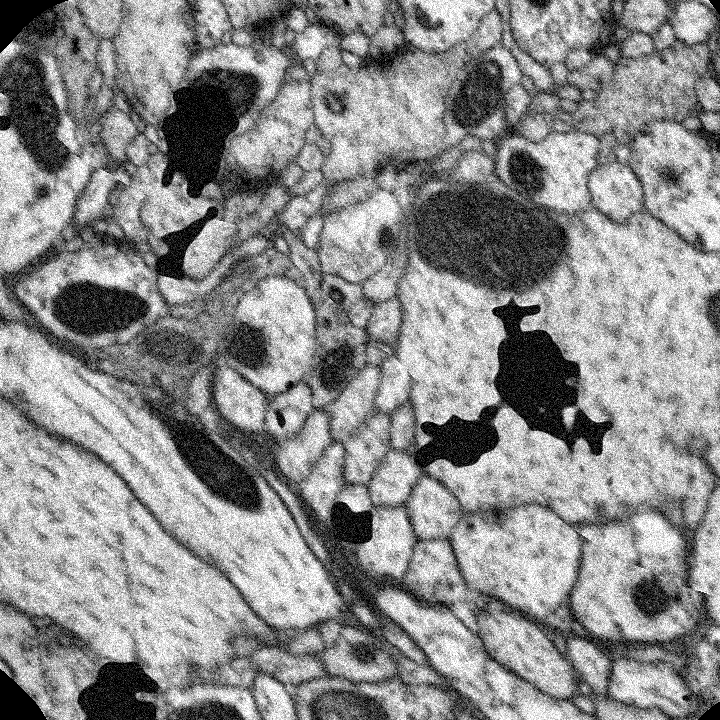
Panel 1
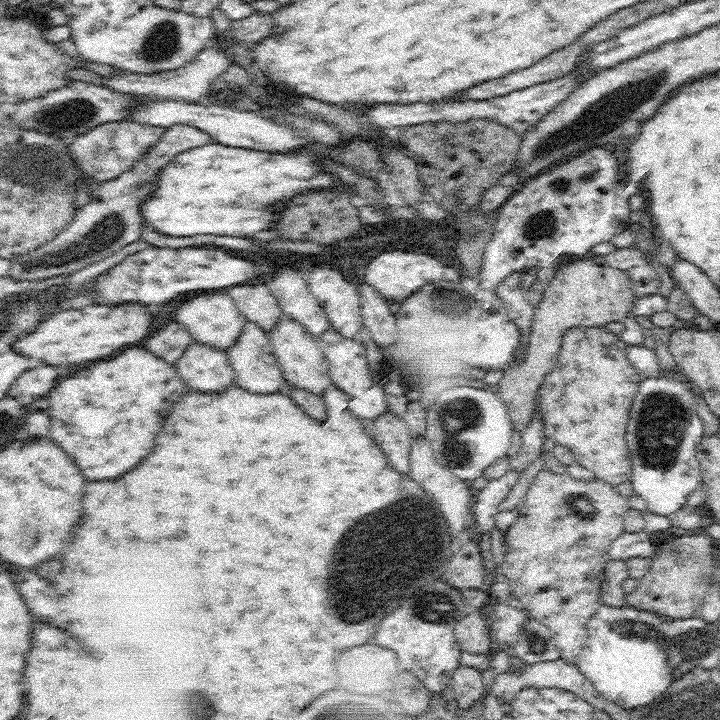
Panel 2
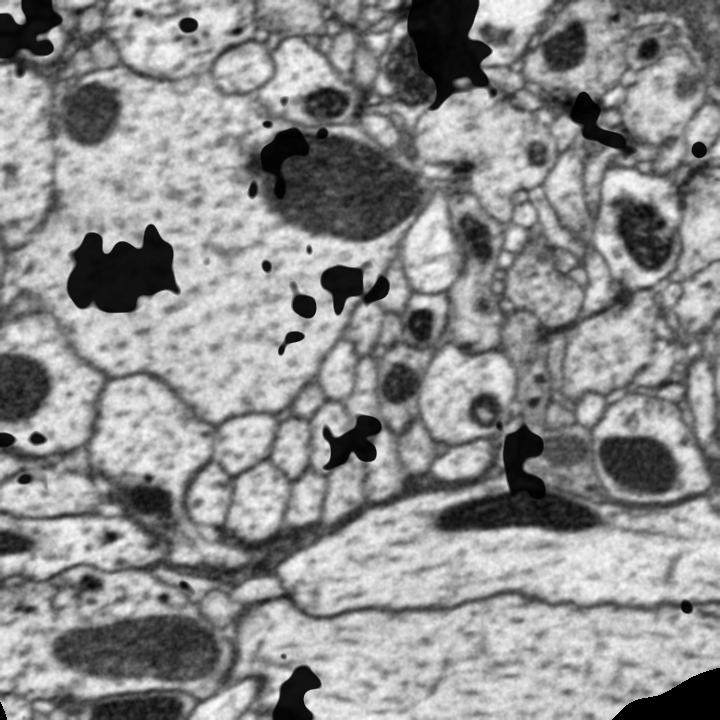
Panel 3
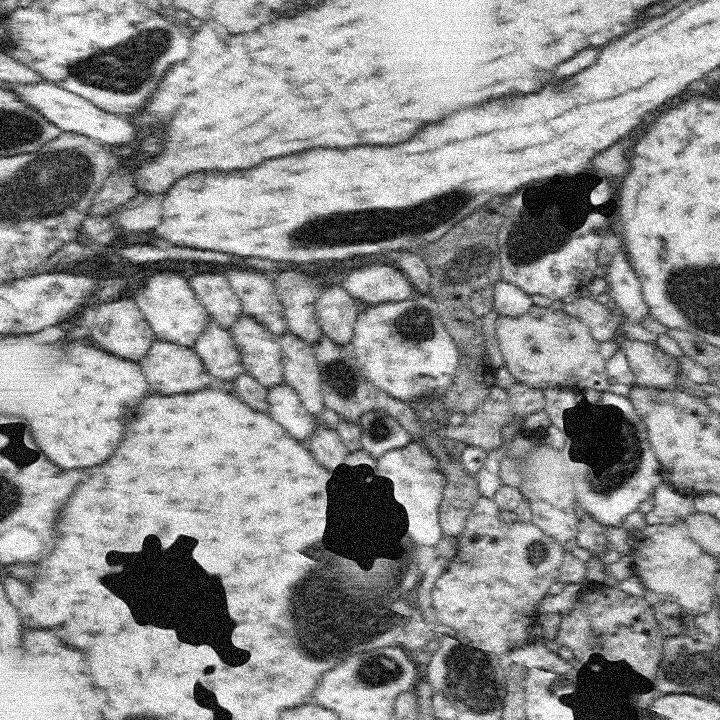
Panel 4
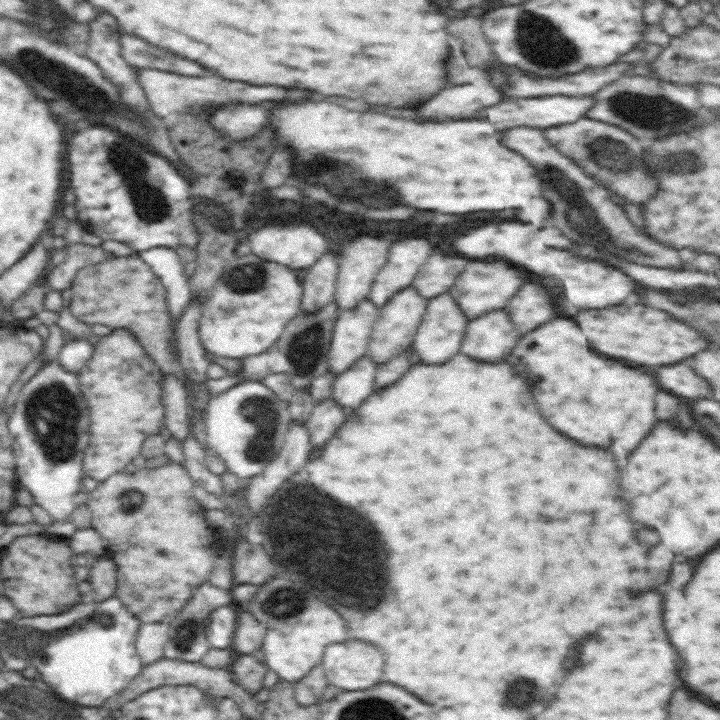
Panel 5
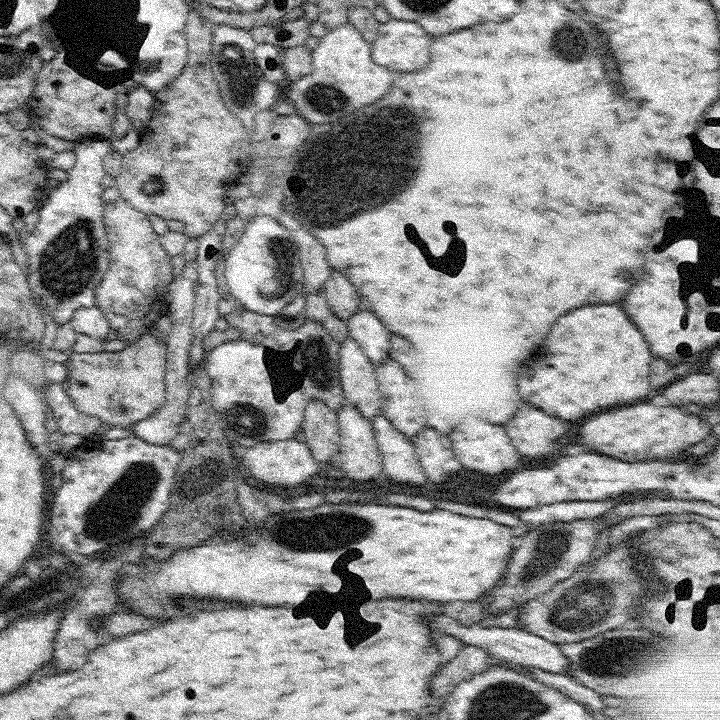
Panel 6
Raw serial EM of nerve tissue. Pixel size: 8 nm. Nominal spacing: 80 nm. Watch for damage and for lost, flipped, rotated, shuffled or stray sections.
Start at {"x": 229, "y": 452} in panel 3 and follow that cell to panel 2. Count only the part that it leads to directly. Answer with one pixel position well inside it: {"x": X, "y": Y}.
{"x": 207, "y": 370}

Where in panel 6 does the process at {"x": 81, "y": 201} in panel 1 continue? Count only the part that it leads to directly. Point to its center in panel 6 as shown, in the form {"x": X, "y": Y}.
{"x": 28, "y": 404}

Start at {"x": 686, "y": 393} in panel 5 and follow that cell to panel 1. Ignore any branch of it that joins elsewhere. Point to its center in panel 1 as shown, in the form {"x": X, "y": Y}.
{"x": 592, "y": 665}

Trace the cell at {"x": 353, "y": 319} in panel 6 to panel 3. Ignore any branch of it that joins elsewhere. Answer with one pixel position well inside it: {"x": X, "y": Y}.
{"x": 337, "y": 378}

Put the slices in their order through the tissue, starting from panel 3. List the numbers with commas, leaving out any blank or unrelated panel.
3, 4, 1, 6, 5, 2

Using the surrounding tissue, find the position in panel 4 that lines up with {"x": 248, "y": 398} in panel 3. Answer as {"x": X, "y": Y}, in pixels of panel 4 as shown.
{"x": 191, "y": 403}

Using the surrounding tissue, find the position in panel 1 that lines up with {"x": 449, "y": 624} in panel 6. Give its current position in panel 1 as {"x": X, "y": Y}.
{"x": 240, "y": 630}

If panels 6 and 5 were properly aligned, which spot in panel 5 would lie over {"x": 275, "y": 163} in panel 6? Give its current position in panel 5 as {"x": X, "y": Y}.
{"x": 245, "y": 533}

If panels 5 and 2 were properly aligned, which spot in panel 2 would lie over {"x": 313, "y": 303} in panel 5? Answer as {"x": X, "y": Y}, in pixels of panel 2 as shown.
{"x": 381, "y": 323}

